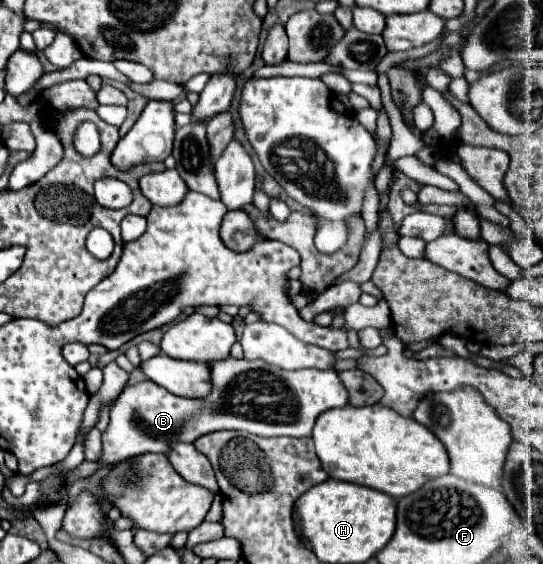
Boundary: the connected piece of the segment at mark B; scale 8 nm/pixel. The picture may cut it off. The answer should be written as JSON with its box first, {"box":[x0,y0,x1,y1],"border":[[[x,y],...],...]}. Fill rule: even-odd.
{"box":[100,357,348,463],"border":[[[226,357],[220,361],[210,361],[210,377],[212,377],[212,391],[200,399],[178,397],[166,391],[164,387],[156,385],[154,381],[142,381],[136,385],[128,385],[122,395],[118,397],[116,405],[110,411],[108,429],[102,433],[102,453],[100,463],[114,463],[126,457],[136,457],[142,453],[170,453],[172,443],[194,443],[198,437],[214,431],[236,429],[246,431],[260,437],[310,437],[314,421],[320,413],[344,407],[348,403],[346,389],[338,381],[336,371],[320,371],[320,369],[298,369],[298,371],[284,371],[276,365],[270,365],[262,359],[236,359]]]}

